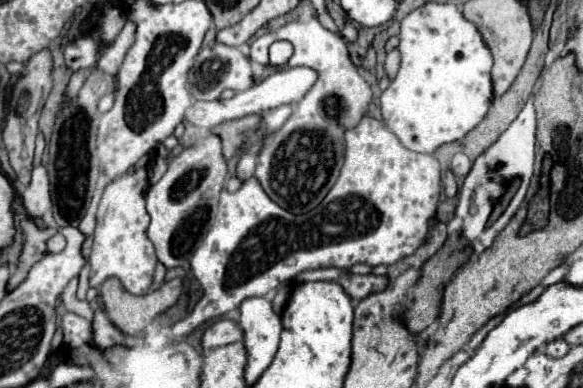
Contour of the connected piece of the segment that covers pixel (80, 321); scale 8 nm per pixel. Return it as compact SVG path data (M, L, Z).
M65 314L61 318L61 326L65 332L65 342L71 348L77 348L83 342L91 342L91 324L85 318L77 314Z

